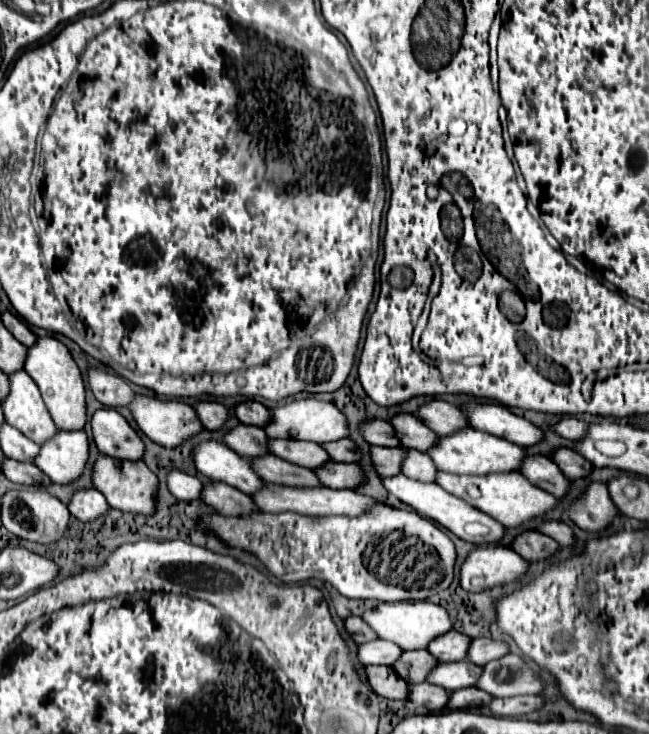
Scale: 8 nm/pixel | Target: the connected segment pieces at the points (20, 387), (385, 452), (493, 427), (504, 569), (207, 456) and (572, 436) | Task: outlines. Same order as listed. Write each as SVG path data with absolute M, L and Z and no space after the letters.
M18 370L8 378L10 394L2 402L6 422L18 428L24 436L30 436L30 440L34 440L36 444L54 436L58 428L52 422L52 416L44 406L44 400L34 380L24 370Z
M372 446L372 460L380 476L398 476L402 470L402 456L406 456L406 448L384 448Z
M470 402L466 408L462 408L466 418L470 420L472 428L478 428L482 432L490 432L498 438L504 438L512 444L518 444L522 448L536 446L544 440L544 430L534 426L522 416L512 414L506 406L500 404L480 404Z
M480 546L460 568L460 584L468 592L484 592L494 586L518 582L528 572L528 562L512 548Z
M214 440L200 442L194 448L192 458L198 472L202 472L212 480L222 480L248 496L250 492L254 492L254 488L262 488L262 484L266 484L264 480L258 480L258 476L254 476L250 462L238 456L226 444L220 444Z
M562 418L560 424L556 424L556 432L562 436L562 438L568 438L568 440L582 440L582 432L586 432L586 422L582 420L576 420L576 418Z

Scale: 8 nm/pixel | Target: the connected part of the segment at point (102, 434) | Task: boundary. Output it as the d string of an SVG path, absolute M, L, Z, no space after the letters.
M112 408L92 416L92 434L98 450L116 460L142 460L144 442L138 432Z

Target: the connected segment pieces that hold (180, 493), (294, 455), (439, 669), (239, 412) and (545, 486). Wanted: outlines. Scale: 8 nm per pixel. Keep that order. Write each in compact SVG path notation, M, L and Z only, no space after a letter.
M172 470L168 474L168 488L178 500L200 500L202 494L202 480L196 476L190 476L180 470Z
M270 440L270 452L294 462L298 466L316 470L322 464L330 462L330 456L324 452L320 444L314 442L300 442L300 440Z
M462 660L462 662L438 664L438 666L430 672L428 682L438 684L438 686L454 692L454 690L460 690L460 688L476 686L480 674L482 674L482 666L470 664L470 662Z
M242 402L234 408L234 414L238 416L238 420L242 424L252 424L252 426L266 426L266 420L270 420L270 410L266 406L262 406L260 402Z
M528 456L522 466L522 474L536 484L538 488L554 494L556 498L564 498L570 490L570 480L562 474L562 470L546 456Z

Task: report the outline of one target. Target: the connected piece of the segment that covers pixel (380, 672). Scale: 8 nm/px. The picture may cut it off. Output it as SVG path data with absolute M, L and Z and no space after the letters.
M368 666L368 682L378 696L390 700L406 700L410 686L390 666Z

